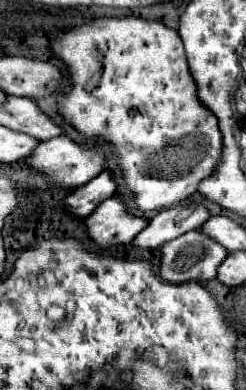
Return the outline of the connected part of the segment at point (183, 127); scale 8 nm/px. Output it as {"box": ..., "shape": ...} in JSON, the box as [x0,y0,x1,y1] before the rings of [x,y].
{"box":[50,17,222,213],"shape":[[[98,17],[92,23],[62,31],[50,43],[50,51],[64,61],[70,73],[70,87],[58,99],[58,115],[84,139],[100,139],[116,149],[122,179],[134,193],[142,213],[170,207],[190,197],[198,183],[214,171],[222,155],[222,135],[216,117],[196,97],[196,83],[190,77],[176,29],[142,17]]]}

